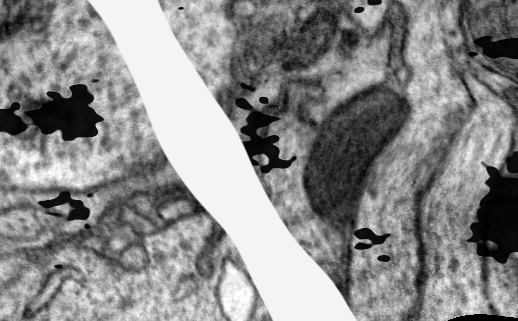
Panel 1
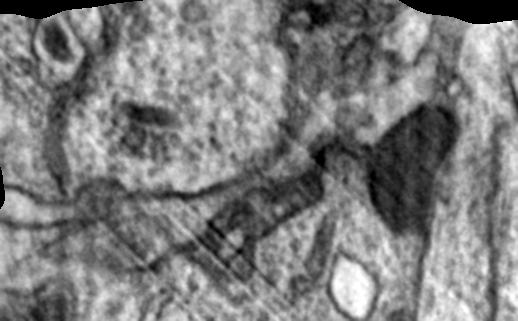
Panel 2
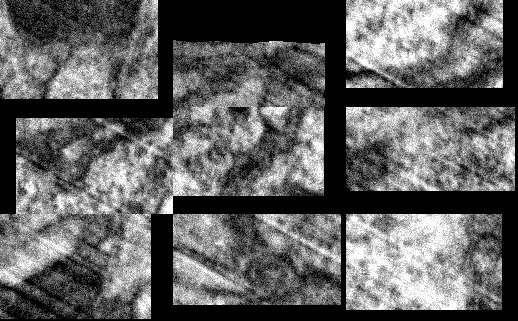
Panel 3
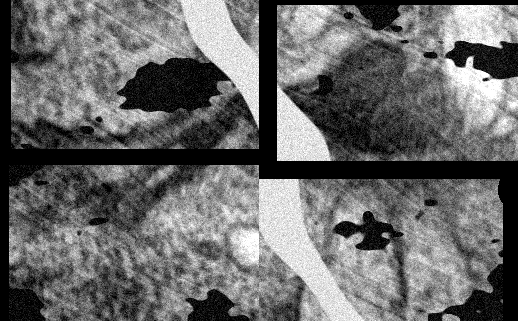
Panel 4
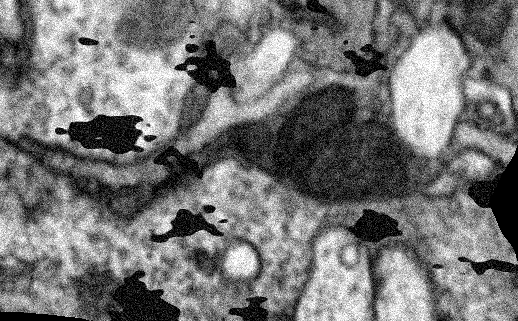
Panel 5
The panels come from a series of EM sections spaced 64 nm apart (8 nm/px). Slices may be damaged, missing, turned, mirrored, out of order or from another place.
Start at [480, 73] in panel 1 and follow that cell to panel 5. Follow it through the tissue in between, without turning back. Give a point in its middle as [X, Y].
[490, 107]

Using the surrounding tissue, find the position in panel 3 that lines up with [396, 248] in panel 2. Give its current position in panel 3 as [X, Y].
[23, 65]

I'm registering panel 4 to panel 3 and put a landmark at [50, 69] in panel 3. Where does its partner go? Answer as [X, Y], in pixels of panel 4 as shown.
[330, 199]

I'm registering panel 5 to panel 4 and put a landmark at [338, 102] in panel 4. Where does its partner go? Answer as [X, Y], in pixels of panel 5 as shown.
[281, 146]

